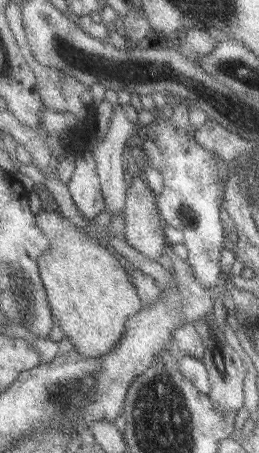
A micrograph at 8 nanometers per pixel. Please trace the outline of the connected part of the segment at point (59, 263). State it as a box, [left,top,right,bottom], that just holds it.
[35,210,142,357]

